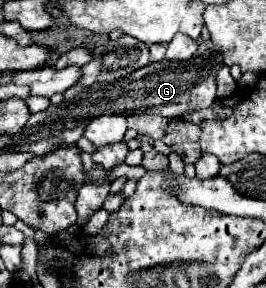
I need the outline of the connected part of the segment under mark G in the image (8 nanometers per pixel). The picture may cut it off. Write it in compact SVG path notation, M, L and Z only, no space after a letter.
M210 40L200 42L196 54L190 60L160 60L150 62L144 68L134 70L130 76L114 80L110 84L92 84L90 88L74 86L64 94L64 100L54 106L50 104L44 112L34 114L34 124L26 126L28 136L32 136L32 146L26 144L26 152L34 156L50 154L60 144L76 144L90 124L92 118L102 114L158 114L164 118L176 118L192 110L208 108L216 100L216 74L222 68L222 52Z

